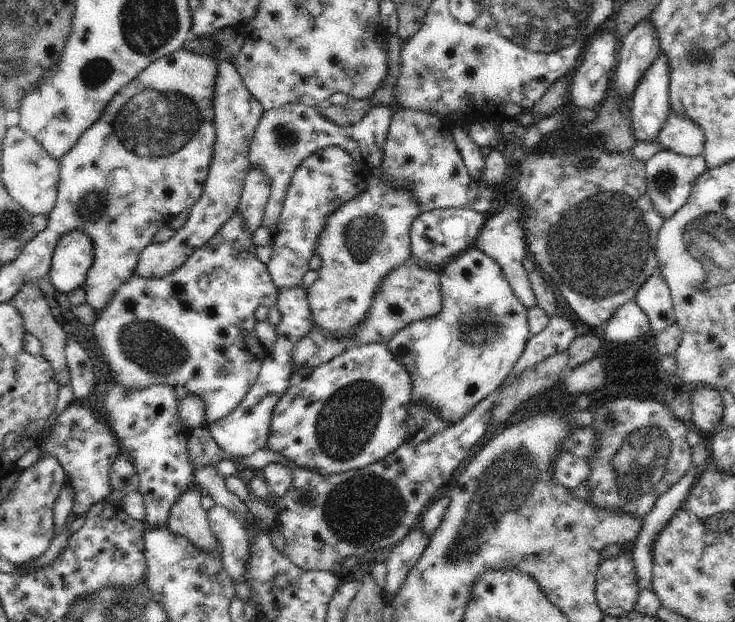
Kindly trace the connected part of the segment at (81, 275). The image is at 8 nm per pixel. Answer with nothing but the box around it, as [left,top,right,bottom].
[47,231,93,294]

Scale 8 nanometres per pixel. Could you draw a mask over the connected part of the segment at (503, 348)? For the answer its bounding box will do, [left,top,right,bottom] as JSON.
[386,246,531,425]

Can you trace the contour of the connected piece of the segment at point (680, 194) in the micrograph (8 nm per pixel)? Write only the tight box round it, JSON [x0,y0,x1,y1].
[645,150,707,221]

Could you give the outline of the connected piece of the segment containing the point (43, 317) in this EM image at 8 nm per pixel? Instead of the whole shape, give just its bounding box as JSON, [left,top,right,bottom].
[11,281,71,385]

